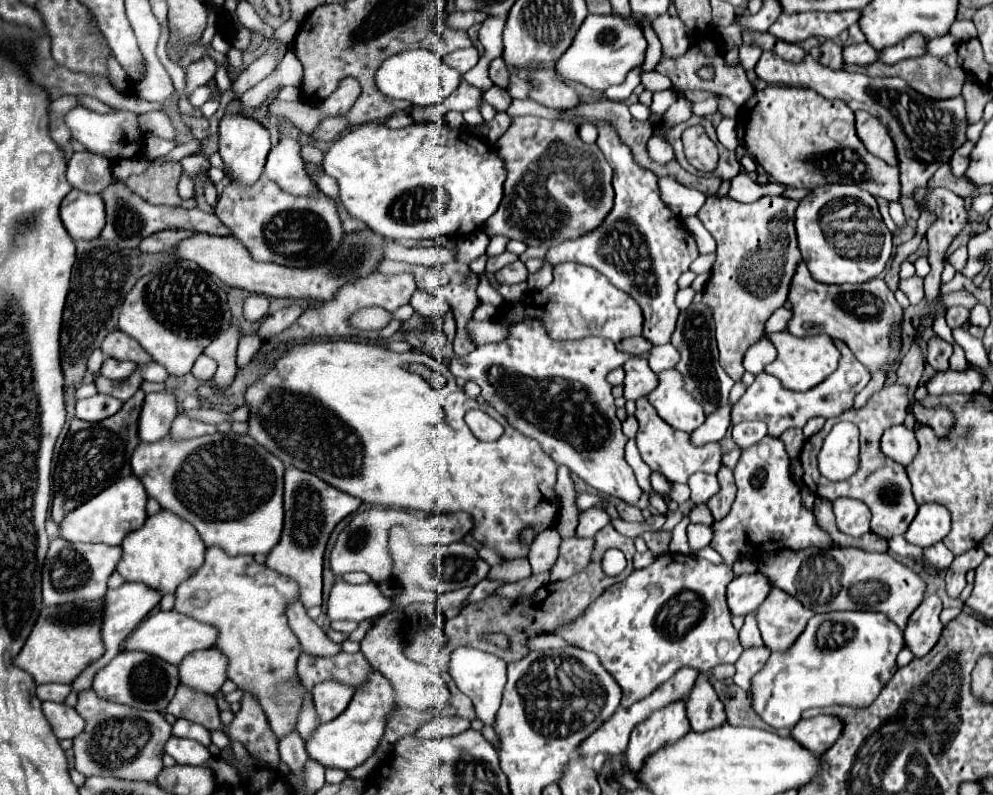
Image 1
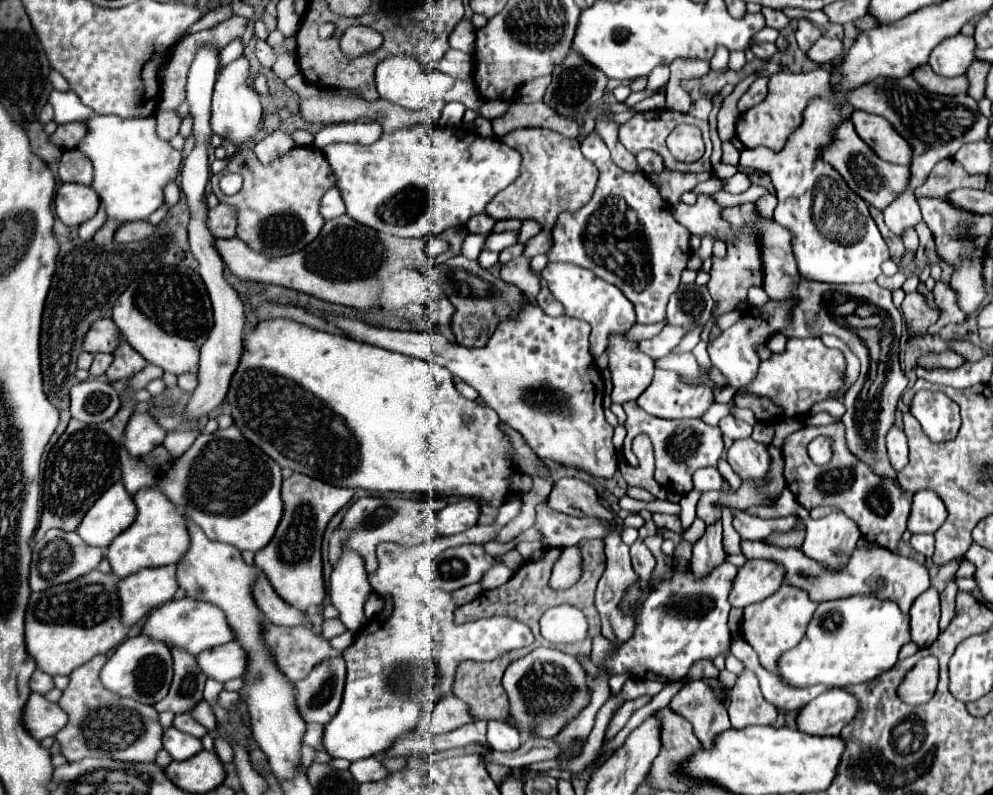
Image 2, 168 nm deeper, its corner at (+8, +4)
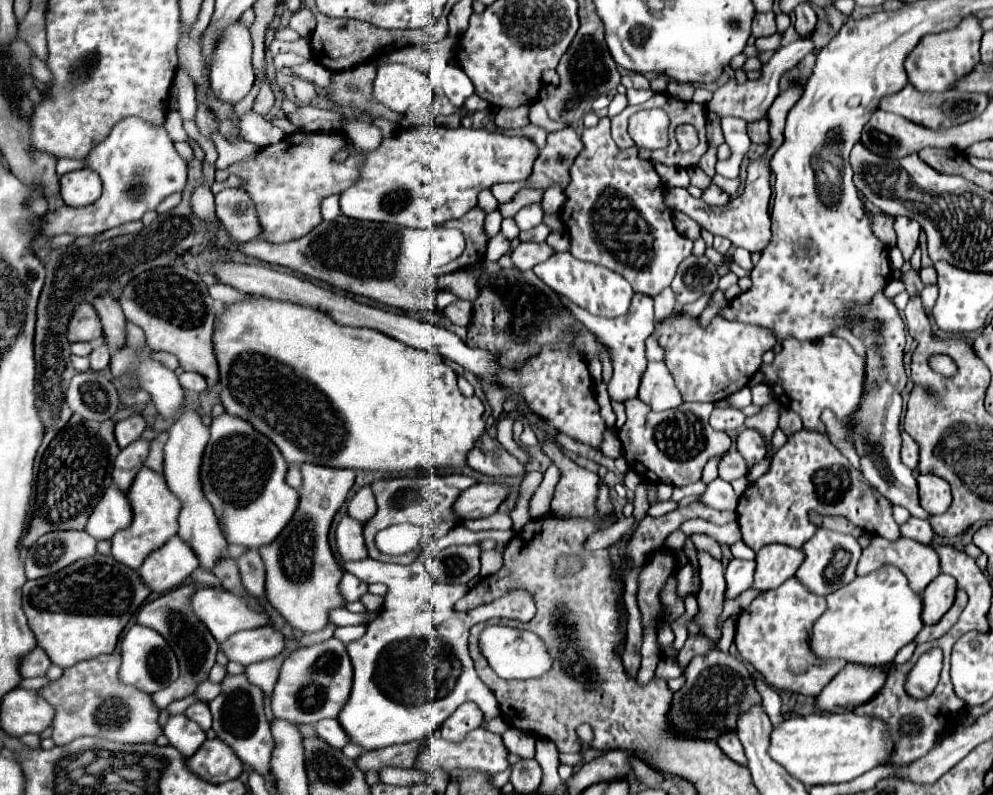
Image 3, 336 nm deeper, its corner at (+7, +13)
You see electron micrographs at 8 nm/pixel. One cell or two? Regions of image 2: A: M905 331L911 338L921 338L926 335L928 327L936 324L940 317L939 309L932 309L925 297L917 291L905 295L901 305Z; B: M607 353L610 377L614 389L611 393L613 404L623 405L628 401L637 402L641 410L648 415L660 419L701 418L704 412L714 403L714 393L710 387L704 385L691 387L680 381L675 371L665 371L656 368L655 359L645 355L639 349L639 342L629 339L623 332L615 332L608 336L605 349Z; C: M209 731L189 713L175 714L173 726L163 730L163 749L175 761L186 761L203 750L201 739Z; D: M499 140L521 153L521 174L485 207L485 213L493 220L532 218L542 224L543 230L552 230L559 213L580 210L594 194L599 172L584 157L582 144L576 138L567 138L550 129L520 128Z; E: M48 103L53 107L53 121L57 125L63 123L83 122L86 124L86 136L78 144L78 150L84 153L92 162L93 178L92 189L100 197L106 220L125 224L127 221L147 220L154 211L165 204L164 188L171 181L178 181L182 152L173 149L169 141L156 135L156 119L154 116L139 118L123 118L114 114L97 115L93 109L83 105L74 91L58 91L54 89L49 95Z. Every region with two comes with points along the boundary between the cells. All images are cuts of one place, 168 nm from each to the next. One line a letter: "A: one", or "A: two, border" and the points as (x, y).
A: one
B: two, border (656, 368), (646, 388), (637, 397), (637, 401)
C: two, border (173, 726), (187, 732), (200, 739)
D: one
E: one

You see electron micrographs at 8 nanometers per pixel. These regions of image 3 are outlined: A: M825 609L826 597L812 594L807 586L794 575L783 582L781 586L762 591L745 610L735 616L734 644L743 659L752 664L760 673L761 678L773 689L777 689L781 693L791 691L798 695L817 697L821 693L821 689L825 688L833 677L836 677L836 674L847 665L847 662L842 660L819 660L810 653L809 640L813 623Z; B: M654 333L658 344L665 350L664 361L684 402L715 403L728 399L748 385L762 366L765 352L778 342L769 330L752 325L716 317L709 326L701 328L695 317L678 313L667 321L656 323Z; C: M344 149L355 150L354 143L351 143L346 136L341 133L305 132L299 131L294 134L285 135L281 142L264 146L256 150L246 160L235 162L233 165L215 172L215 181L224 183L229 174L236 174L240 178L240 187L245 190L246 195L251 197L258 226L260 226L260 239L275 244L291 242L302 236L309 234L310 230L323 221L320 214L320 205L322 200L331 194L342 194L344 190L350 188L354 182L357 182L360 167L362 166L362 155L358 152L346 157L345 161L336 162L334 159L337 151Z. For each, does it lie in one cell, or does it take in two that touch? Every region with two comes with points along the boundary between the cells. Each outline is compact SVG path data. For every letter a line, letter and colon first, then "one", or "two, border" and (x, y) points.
A: one
B: one
C: one

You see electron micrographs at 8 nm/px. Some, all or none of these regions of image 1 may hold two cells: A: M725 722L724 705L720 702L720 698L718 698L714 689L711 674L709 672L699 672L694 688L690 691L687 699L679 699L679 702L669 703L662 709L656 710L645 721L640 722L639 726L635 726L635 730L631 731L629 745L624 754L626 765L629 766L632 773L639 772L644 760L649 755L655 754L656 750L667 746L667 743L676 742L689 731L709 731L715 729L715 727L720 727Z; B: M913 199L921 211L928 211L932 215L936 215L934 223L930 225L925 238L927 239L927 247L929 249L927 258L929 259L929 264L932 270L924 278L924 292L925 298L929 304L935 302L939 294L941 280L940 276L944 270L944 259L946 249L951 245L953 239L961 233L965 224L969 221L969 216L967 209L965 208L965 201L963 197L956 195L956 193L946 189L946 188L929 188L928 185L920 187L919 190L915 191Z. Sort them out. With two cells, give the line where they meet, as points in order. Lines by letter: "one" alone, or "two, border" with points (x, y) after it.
A: two, border (686, 699), (684, 701), (684, 711), (691, 730)
B: one

